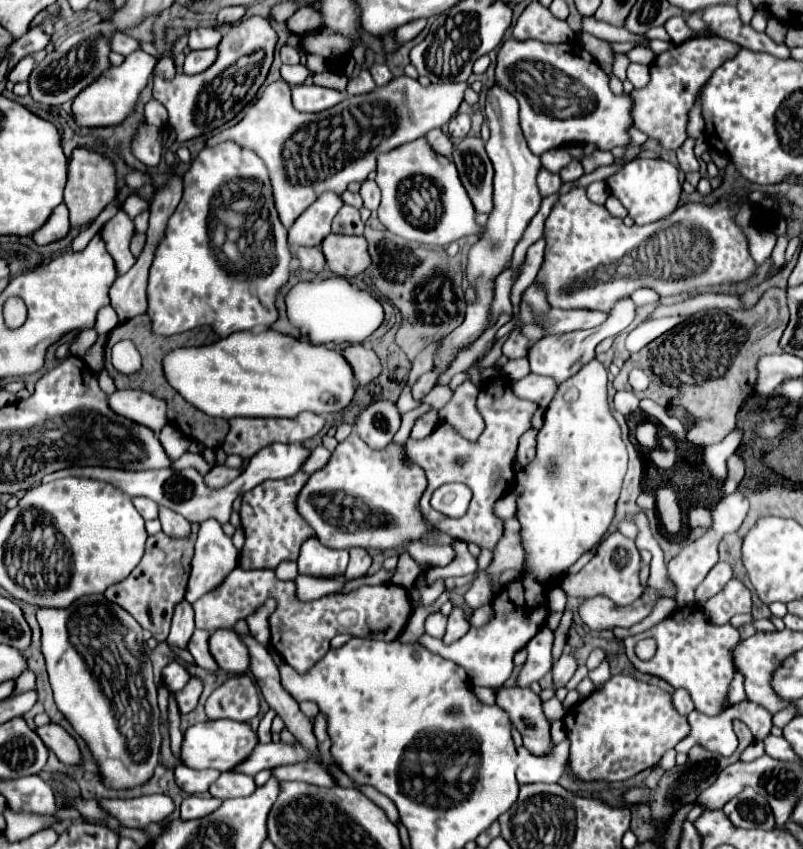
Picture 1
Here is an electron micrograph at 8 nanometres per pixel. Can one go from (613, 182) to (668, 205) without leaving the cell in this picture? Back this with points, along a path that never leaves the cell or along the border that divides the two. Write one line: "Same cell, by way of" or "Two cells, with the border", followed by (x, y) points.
Same cell, by way of (660, 198)

